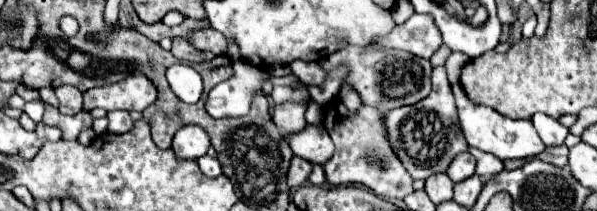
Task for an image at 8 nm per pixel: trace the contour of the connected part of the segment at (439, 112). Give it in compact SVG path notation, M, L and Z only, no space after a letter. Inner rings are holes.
M444 66L432 70L432 92L426 98L418 104L402 106L384 114L384 130L394 154L404 164L412 180L426 180L432 174L446 172L450 162L468 150L466 138L458 126L458 110Z

